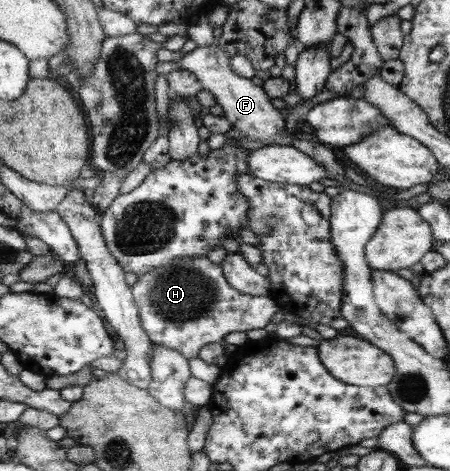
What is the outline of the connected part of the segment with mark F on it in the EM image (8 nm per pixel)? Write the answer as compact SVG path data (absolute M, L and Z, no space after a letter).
M217 41L207 46L197 46L176 62L159 60L155 65L158 73L167 75L176 69L186 69L198 77L202 83L202 90L215 96L216 103L223 107L224 116L232 123L232 130L225 135L235 140L247 138L253 141L263 141L268 145L293 145L298 133L287 132L285 117L273 106L271 98L261 86L251 80L255 77L256 69L251 60L244 55L233 56L227 53Z

